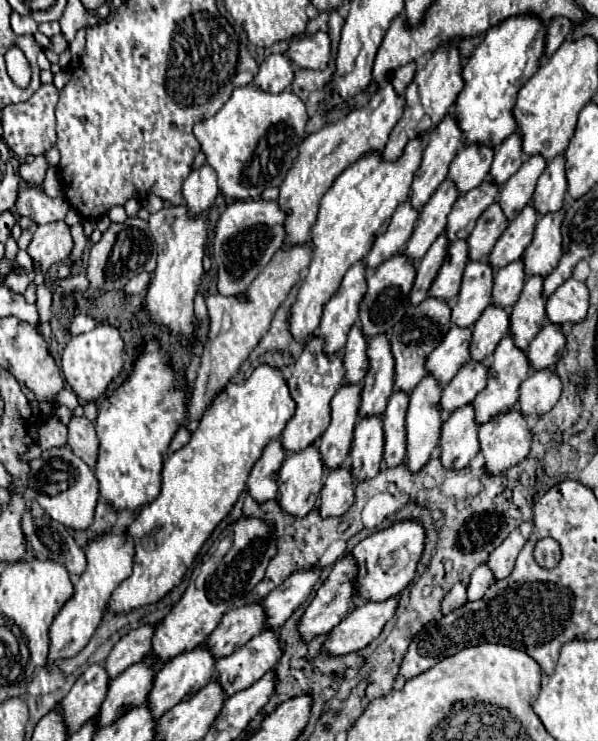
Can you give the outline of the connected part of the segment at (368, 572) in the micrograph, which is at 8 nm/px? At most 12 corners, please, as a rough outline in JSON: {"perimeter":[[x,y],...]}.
{"perimeter":[[395,523],[351,551],[355,595],[377,603],[415,575],[425,531]]}

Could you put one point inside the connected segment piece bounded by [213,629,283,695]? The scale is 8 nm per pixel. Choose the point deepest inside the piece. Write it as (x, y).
(238, 671)

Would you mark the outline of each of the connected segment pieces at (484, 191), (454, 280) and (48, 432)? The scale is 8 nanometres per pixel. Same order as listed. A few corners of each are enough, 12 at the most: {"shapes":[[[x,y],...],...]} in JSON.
{"shapes":[[[491,181],[459,195],[447,215],[449,243],[467,239],[477,217],[495,201]],[[467,243],[449,245],[429,297],[451,303],[461,285]],[[57,415],[39,427],[41,449],[67,445],[67,427]]]}

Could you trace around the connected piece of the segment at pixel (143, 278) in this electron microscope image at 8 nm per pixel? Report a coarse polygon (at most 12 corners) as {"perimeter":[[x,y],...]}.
{"perimeter":[[135,275],[125,287],[127,295],[139,295],[147,289],[151,275]]}

